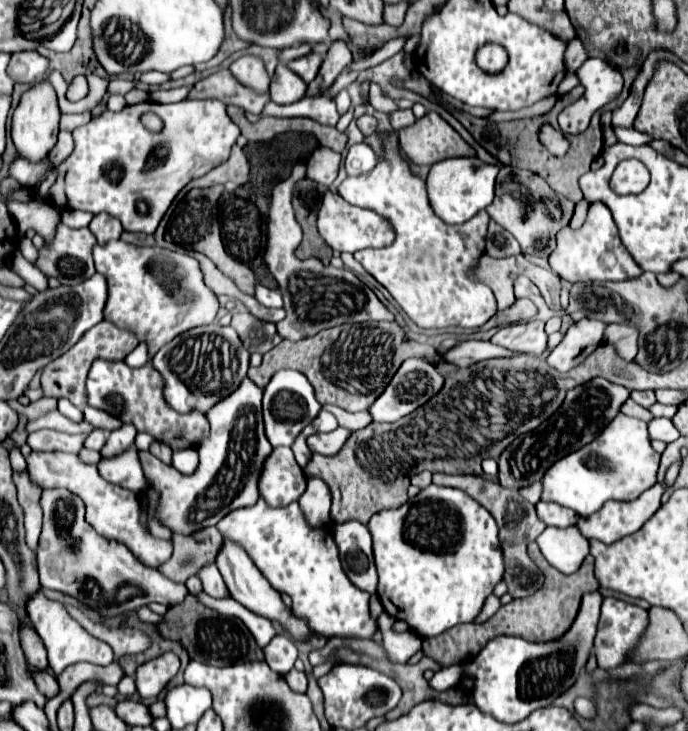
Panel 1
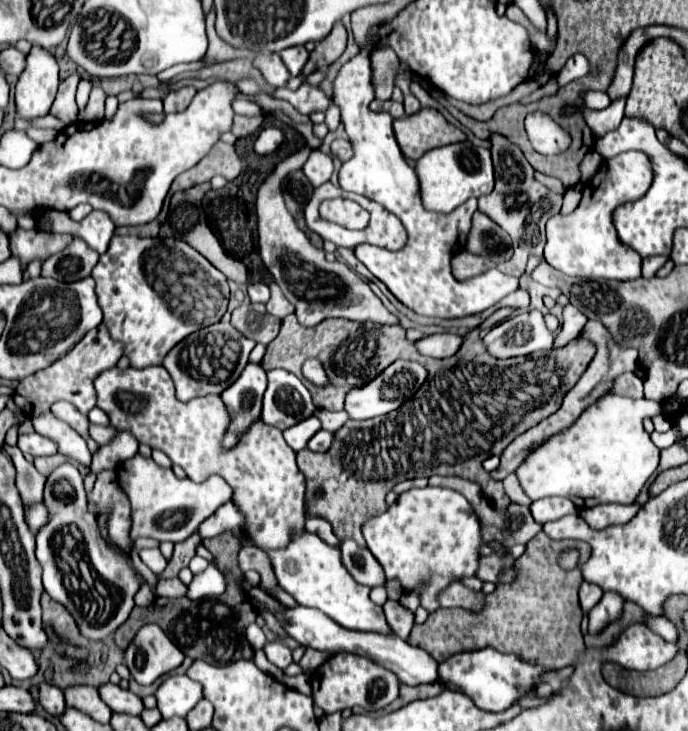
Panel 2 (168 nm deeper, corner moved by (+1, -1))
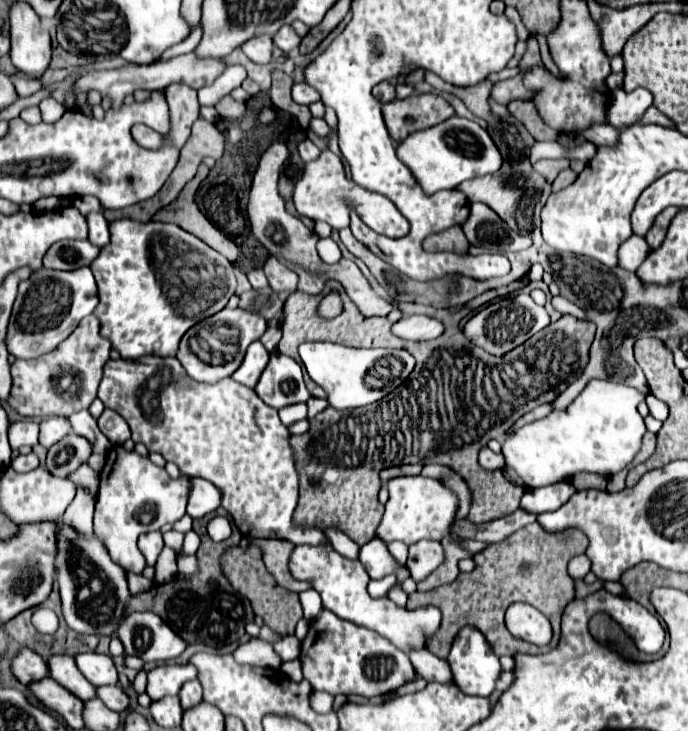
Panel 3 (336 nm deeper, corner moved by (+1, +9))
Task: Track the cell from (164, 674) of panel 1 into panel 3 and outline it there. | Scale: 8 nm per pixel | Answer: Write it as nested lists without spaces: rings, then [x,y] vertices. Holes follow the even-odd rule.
[[[132,613],[118,629],[128,655],[140,657],[144,663],[166,661],[178,657],[186,643],[156,613]]]

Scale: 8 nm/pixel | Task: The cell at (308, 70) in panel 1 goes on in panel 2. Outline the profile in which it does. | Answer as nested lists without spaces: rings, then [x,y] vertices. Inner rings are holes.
[[[296,45],[296,47],[288,47],[284,51],[280,51],[280,57],[284,61],[284,65],[288,67],[290,75],[298,77],[298,73],[302,71],[304,63],[308,61],[308,51],[304,45]]]

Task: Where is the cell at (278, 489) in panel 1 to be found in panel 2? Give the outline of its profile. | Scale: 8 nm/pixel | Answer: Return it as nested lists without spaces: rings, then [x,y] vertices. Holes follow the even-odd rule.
[[[112,367],[104,373],[100,373],[94,381],[98,391],[98,407],[110,417],[110,425],[132,433],[138,443],[148,445],[150,449],[164,451],[174,465],[180,465],[188,479],[200,483],[206,481],[208,475],[218,473],[228,481],[232,487],[232,503],[238,507],[238,511],[244,515],[244,533],[246,537],[264,551],[284,549],[292,541],[296,533],[304,531],[304,475],[296,465],[294,451],[286,445],[282,431],[266,425],[262,419],[250,425],[250,429],[244,431],[244,435],[238,437],[238,443],[232,449],[224,449],[222,441],[230,427],[230,413],[220,399],[220,395],[204,395],[196,397],[188,403],[182,403],[176,399],[174,383],[164,367],[146,367],[146,369],[118,369]]]

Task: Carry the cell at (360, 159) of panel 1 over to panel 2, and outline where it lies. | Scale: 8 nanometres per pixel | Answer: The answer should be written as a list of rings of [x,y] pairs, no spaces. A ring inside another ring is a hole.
[[[334,139],[332,145],[330,145],[330,151],[332,151],[332,155],[336,155],[340,161],[352,157],[352,145],[348,143],[348,139]]]

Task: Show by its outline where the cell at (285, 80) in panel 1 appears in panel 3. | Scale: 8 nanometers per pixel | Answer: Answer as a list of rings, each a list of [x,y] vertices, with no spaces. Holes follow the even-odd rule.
[[[260,35],[260,37],[254,37],[254,39],[246,41],[246,43],[242,45],[242,51],[244,51],[254,63],[266,65],[266,63],[272,61],[274,41],[272,41],[268,35]]]

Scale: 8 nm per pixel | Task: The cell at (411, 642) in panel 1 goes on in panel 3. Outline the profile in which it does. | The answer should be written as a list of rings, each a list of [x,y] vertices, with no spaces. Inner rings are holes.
[[[410,647],[406,649],[408,659],[412,659],[412,665],[416,669],[416,675],[420,675],[426,681],[438,681],[438,683],[450,683],[452,681],[452,673],[450,673],[450,665],[446,659],[436,657],[434,653],[430,653],[428,649],[416,649]]]

